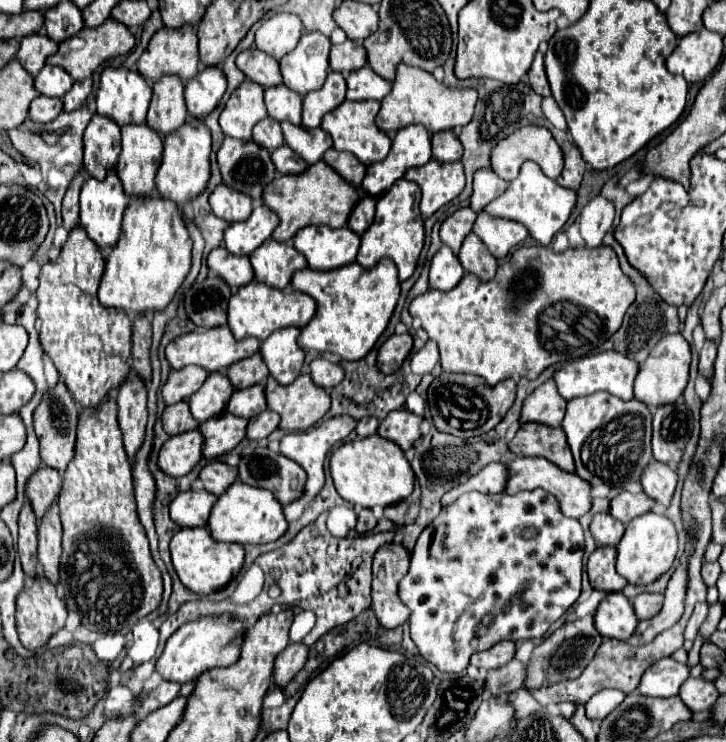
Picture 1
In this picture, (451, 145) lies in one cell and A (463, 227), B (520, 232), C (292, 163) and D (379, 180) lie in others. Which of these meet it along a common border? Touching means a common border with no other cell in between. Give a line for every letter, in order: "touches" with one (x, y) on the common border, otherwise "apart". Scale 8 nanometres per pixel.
A: apart
B: apart
C: apart
D: touches (430, 146)

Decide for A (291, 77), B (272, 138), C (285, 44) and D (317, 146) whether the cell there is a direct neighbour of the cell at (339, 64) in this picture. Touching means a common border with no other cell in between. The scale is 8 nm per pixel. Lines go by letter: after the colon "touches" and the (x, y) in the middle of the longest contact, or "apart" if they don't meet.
A: touches (328, 57)
B: apart
C: apart
D: apart

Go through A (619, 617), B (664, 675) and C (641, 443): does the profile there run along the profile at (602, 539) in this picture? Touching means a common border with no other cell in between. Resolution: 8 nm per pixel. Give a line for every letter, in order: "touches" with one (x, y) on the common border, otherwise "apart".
A: apart
B: apart
C: apart

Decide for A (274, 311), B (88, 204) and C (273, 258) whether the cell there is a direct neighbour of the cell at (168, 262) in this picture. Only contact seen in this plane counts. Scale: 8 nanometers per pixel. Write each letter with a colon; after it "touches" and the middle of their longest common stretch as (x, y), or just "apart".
A: apart
B: touches (120, 224)
C: apart

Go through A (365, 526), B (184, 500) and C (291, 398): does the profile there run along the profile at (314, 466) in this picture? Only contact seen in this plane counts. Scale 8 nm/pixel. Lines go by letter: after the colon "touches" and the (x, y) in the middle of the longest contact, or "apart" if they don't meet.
A: apart
B: apart
C: touches (306, 429)

